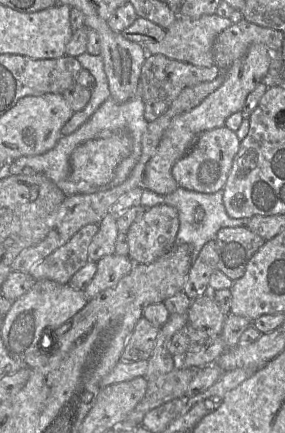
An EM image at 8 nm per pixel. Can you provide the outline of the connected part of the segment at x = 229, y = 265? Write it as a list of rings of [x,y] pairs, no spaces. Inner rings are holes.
[[[245,226],[221,228],[214,241],[218,254],[217,269],[232,281],[244,275],[249,260],[265,243],[262,237]]]

